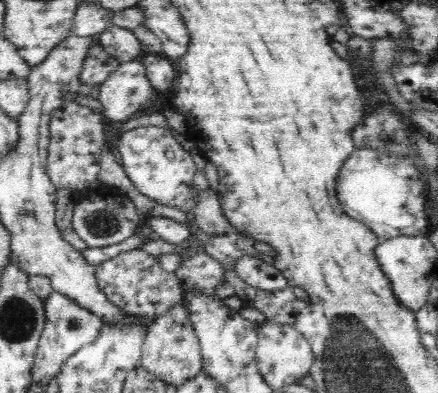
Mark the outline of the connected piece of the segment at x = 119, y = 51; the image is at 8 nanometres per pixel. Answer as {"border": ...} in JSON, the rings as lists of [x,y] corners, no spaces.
{"border":[[[110,24],[98,35],[99,43],[120,63],[132,61],[140,55],[142,45],[133,30]]]}

